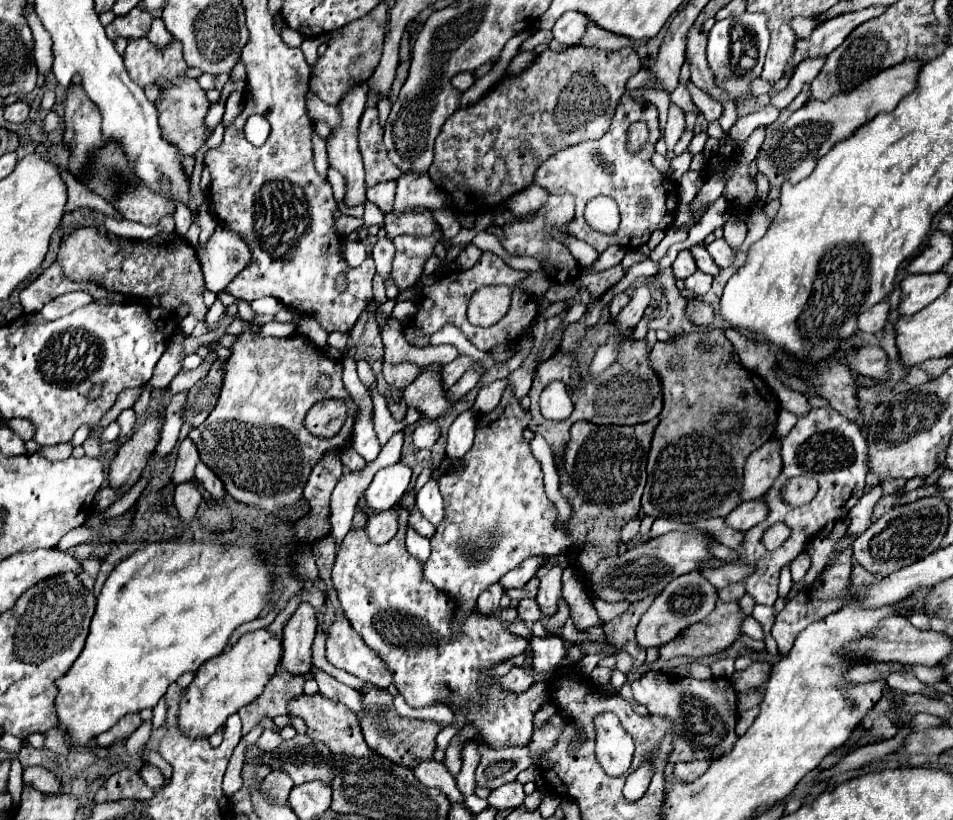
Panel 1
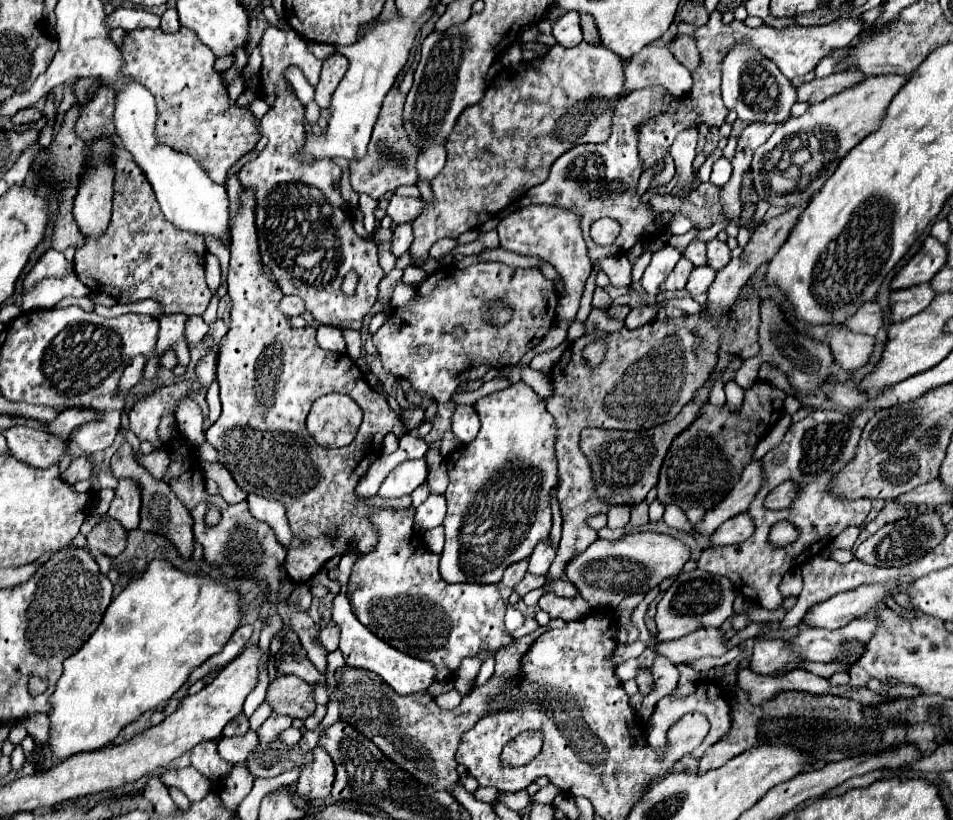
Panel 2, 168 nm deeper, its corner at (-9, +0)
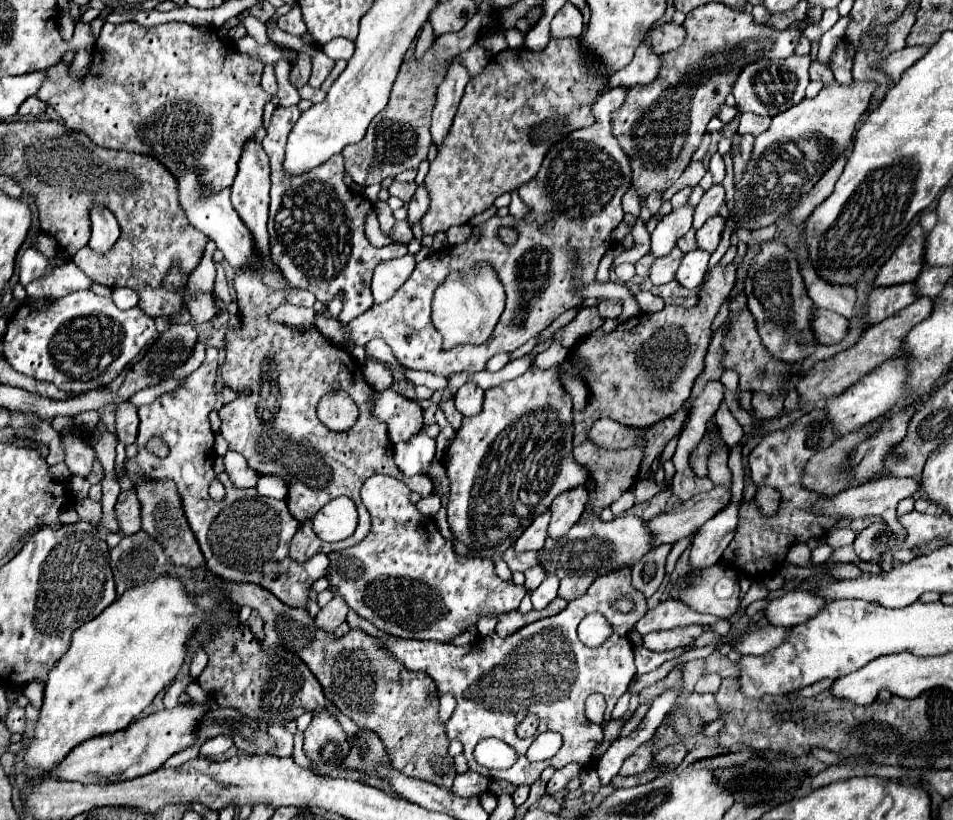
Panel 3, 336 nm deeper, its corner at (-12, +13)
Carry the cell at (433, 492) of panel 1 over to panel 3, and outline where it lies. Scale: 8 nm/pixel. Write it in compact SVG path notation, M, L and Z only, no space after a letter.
M434 493L434 495L428 495L428 497L422 497L418 503L416 503L418 511L426 517L434 517L440 509L440 497Z

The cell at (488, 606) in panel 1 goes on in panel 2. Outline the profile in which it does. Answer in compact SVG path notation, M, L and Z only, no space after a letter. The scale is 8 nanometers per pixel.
M529 558L519 560L517 564L511 564L511 566L505 570L501 582L503 582L505 586L515 586L517 582L521 582L523 576L525 576L525 572L527 572L527 564L529 564Z

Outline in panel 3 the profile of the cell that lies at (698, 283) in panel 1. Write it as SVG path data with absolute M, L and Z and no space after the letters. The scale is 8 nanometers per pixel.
M702 249L686 253L680 269L676 271L676 279L688 289L700 287L704 281L704 273L708 269L708 261L710 261L710 253L702 251Z

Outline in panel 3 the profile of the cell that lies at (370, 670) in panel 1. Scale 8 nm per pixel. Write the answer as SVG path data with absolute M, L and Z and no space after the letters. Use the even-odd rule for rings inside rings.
M616 571L616 575L604 575L604 579L596 579L590 589L580 599L570 601L562 613L530 623L508 639L500 639L498 635L494 635L492 639L480 637L476 643L464 647L456 647L450 643L446 645L440 641L400 639L394 635L382 635L374 639L378 641L380 649L384 649L408 671L428 673L436 683L439 696L446 691L454 693L458 705L446 723L446 733L450 739L456 739L464 745L464 757L470 769L490 779L506 779L518 787L532 785L548 765L554 765L556 769L568 763L578 763L582 767L594 765L594 751L604 741L604 725L596 725L586 719L584 703L588 695L602 693L606 697L604 723L612 719L610 715L616 701L628 691L628 685L636 675L632 643L630 639L626 639L626 635L628 629L632 629L646 611L646 599L630 585L630 573ZM622 597L632 599L634 609L630 613L622 613L612 605L612 601ZM588 613L602 613L612 625L612 635L594 649L586 647L576 633L578 623ZM528 713L534 713L540 719L536 731L538 735L542 731L556 731L564 737L560 751L552 759L538 763L526 759L526 751L534 737L518 739L516 725ZM488 737L498 737L516 749L518 761L514 763L514 767L496 771L486 769L474 761L472 751L476 743Z

